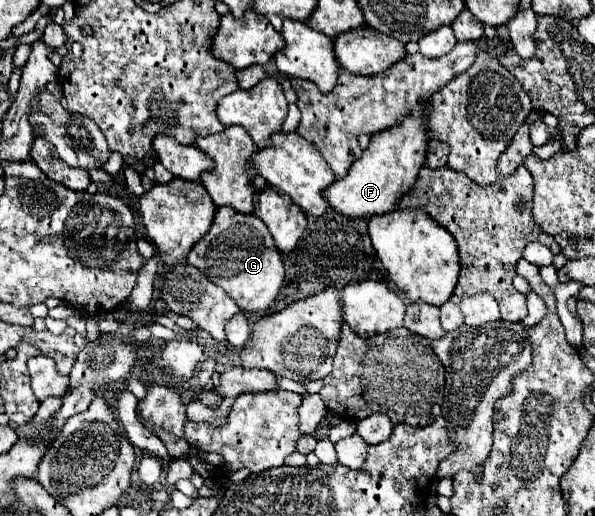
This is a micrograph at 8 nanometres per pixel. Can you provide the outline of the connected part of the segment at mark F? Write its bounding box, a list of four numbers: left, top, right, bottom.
[323,105,429,217]

